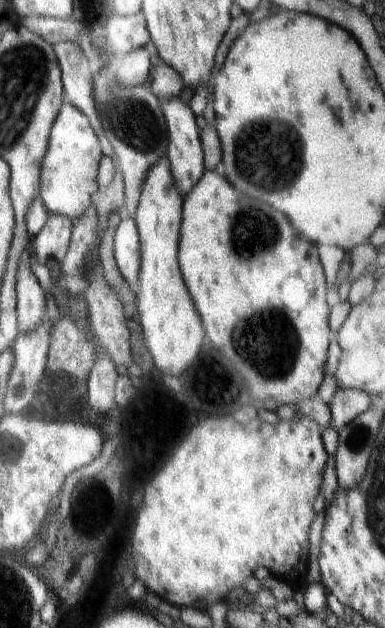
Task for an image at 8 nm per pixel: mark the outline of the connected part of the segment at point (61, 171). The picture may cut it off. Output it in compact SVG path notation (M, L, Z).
M64 101L52 123L48 150L40 171L39 193L49 213L66 215L72 221L84 215L84 209L88 209L92 203L92 195L99 191L96 181L102 157L98 137L88 119L76 107Z

